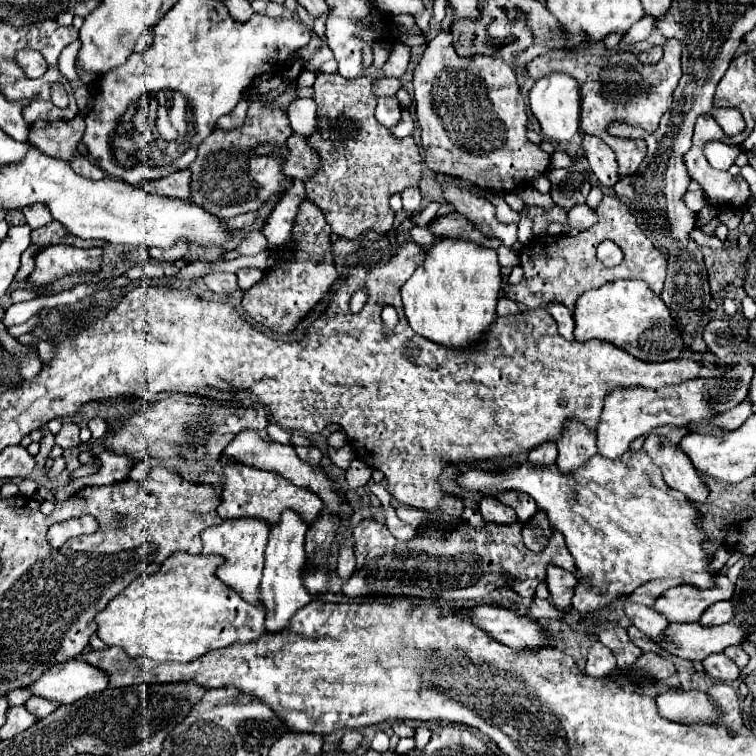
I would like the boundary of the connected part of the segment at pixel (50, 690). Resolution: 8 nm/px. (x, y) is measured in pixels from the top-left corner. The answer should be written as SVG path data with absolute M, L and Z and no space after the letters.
M76 657L66 663L52 665L28 689L36 697L68 705L96 691L104 691L106 687L108 687L106 675L100 669L86 665L86 661Z

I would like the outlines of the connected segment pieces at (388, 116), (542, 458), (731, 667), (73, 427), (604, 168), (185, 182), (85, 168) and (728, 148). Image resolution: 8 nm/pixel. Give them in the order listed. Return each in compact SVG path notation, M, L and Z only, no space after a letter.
M378 97L376 119L386 127L392 129L400 121L400 105L396 97Z
M554 443L550 445L540 445L538 449L532 449L532 453L528 455L528 461L536 467L550 467L556 463L558 457L558 449Z
M714 653L714 655L706 657L706 661L702 665L704 665L706 673L718 681L736 681L740 677L740 669L724 653Z
M64 423L60 433L56 435L56 445L60 445L62 449L70 449L76 447L80 443L80 427L76 423Z
M584 135L582 149L584 149L586 159L590 163L590 169L598 177L598 181L602 185L612 187L618 181L618 173L616 173L618 167L616 167L612 149L606 147L606 143L594 135Z
M182 169L174 175L162 177L158 181L146 181L144 189L148 193L156 193L156 195L188 199L190 197L190 169Z
M72 153L72 157L68 159L68 165L70 165L78 175L88 177L88 179L104 179L104 177L106 177L106 173L104 173L100 167L92 165L92 163L90 163L84 155L80 155L80 153Z
M712 141L705 145L704 154L716 169L730 169L736 157L742 153L740 145L726 145L722 141Z

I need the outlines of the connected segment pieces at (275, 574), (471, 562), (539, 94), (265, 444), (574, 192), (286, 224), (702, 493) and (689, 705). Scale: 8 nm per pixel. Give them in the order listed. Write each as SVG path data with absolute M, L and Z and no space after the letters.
M286 511L286 513L282 513L280 521L276 525L272 525L272 529L270 529L270 541L266 547L264 577L260 583L260 595L262 595L262 601L266 601L266 613L268 613L268 619L266 619L268 629L266 631L286 629L290 617L312 599L300 581L300 569L306 563L304 535L306 535L308 527L310 525L298 513Z
M364 519L354 529L356 571L350 577L350 581L342 585L342 591L348 599L400 595L442 601L480 601L490 591L506 585L502 571L508 571L514 577L510 587L518 591L522 597L534 597L538 583L546 579L548 563L556 561L556 565L578 575L578 571L574 569L574 559L570 557L564 539L558 531L554 531L550 545L542 553L532 553L522 543L520 529L522 523L514 523L510 527L488 523L482 531L476 531L466 523L462 523L458 529L442 529L440 525L426 523L418 529L418 535L422 537L418 543L400 543L392 537L384 523Z
M550 73L542 77L530 89L530 109L542 127L542 135L550 141L564 143L570 141L580 131L580 93L578 85L570 75Z
M246 429L246 431L240 431L234 441L230 441L230 445L226 447L226 457L234 457L236 461L246 461L250 465L258 465L258 469L270 469L270 471L276 471L276 473L282 473L286 479L294 481L294 485L300 485L300 487L308 487L310 491L318 493L318 497L322 501L334 501L334 493L330 493L330 485L326 485L326 473L322 469L314 469L310 465L306 465L306 461L302 461L294 447L292 445L282 445L282 443L276 443L272 439L266 439L264 431L254 431L254 429Z
M582 149L576 153L574 165L566 167L566 169L548 169L548 177L552 181L552 199L556 205L560 205L564 211L570 211L572 207L580 205L586 201L592 183L590 183L590 173L584 169L582 165Z
M294 179L294 185L284 193L280 203L276 205L276 209L268 217L266 227L262 229L262 233L266 235L272 249L278 249L282 245L290 245L294 219L296 219L296 213L304 201L306 201L304 183L300 179Z
M648 435L642 449L662 469L664 481L670 489L684 493L690 501L700 505L708 501L708 485L700 479L694 465L690 465L690 459L684 453L678 453L678 449L674 449L666 437Z
M664 691L654 697L658 713L680 725L716 725L722 717L720 705L704 691Z

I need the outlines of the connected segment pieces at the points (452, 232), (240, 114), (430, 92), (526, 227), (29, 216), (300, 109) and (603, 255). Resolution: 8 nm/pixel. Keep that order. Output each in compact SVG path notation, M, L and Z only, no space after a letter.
M452 211L444 217L436 217L428 223L428 229L436 235L436 237L450 237L450 239L464 239L464 241L472 241L478 247L492 247L498 249L498 241L482 237L482 233L478 233L478 229L474 229L474 225L470 225L470 221L466 221L466 217L462 217L460 213Z
M242 97L240 103L234 107L232 113L228 113L226 117L218 119L218 127L220 129L236 129L238 125L242 125L242 121L246 119L246 111L248 111L248 99Z
M448 31L438 33L426 47L414 71L416 115L422 127L424 161L430 171L464 179L464 171L478 171L480 179L496 183L498 193L510 193L532 183L550 167L550 155L526 137L526 103L520 95L516 75L492 57L458 57Z
M520 213L520 223L518 223L518 241L522 245L526 245L526 241L533 238L532 221L528 219L527 215Z
M44 203L28 205L22 211L24 211L24 217L26 217L26 223L32 229L40 229L40 227L44 227L44 225L48 225L52 221L52 215L50 215L50 211L48 211L48 207Z
M294 99L288 105L288 117L294 133L298 135L314 135L318 129L316 123L316 101L314 99Z
M602 241L598 245L598 259L606 265L606 267L618 267L624 259L624 253L618 245L614 245L614 241Z

